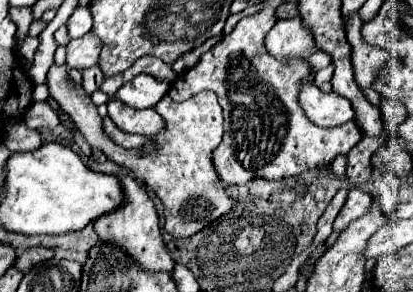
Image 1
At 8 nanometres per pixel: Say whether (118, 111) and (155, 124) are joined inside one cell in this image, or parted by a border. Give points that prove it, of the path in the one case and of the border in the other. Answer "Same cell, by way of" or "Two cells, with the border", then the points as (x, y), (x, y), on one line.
Same cell, by way of (115, 114)

